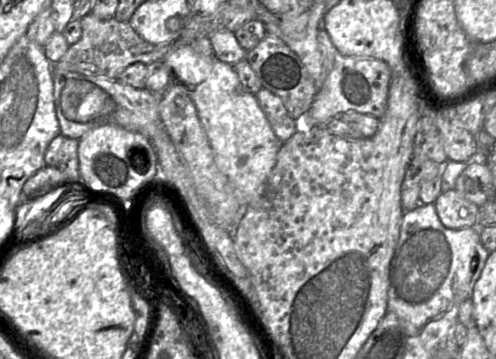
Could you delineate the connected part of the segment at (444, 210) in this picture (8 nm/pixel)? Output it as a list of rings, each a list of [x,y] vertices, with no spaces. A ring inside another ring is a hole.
[[[443,191],[435,201],[441,223],[449,229],[478,227],[479,206],[465,199],[459,192]]]

